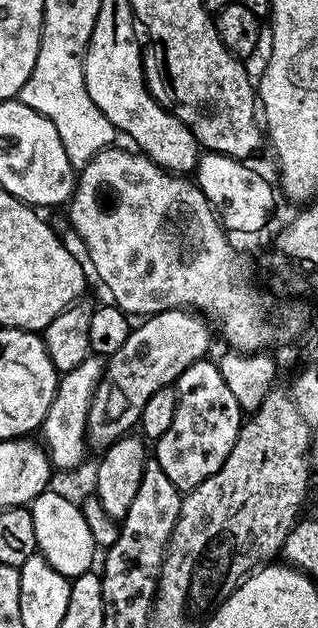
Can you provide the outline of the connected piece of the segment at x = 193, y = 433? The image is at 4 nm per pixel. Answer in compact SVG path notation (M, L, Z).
M214 361L195 362L174 382L177 396L177 412L173 412L173 424L169 432L157 439L153 446L153 460L173 480L180 492L197 488L209 476L225 464L225 456L233 452L233 444L239 435L239 428L245 421L245 414L225 384L218 365Z

